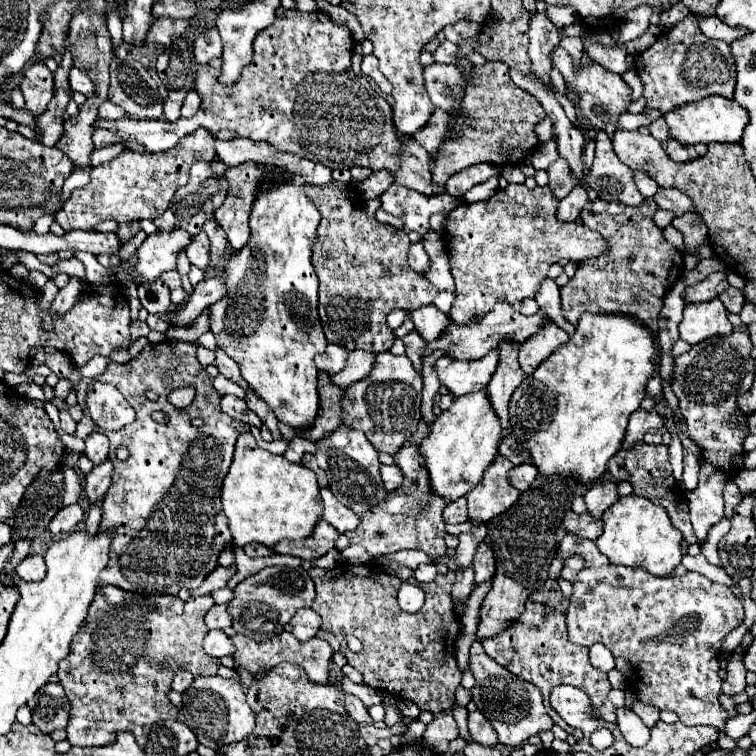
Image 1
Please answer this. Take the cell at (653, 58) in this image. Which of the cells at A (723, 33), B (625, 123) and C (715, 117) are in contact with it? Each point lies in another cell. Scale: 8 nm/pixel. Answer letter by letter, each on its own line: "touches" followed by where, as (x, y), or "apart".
A: touches (704, 33)
B: touches (653, 110)
C: touches (700, 99)

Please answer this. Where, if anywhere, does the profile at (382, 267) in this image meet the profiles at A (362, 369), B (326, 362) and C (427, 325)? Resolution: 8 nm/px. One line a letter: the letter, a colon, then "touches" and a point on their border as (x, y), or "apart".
A: touches (364, 349)
B: touches (340, 345)
C: touches (420, 306)

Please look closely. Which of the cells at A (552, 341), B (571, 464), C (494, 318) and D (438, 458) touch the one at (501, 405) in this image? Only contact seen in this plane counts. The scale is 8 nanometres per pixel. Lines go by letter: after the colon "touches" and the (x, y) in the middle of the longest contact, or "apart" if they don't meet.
A: touches (518, 361)
B: touches (510, 400)
C: touches (508, 343)
D: touches (495, 412)

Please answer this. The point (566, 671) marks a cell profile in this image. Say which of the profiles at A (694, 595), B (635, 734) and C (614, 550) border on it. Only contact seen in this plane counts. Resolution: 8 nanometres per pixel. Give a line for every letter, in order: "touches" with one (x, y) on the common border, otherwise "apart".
A: touches (566, 629)
B: touches (615, 716)
C: apart

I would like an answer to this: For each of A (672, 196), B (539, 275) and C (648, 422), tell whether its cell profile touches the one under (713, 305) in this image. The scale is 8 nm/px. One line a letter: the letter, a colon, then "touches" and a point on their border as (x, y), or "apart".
A: apart
B: apart
C: apart

